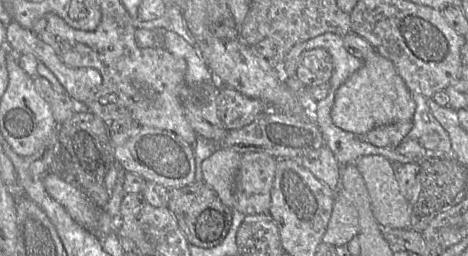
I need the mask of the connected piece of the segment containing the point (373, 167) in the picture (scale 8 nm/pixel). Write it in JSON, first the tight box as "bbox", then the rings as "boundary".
{"bbox":[356,155,411,228],"boundary":[[[369,155],[357,159],[356,165],[365,181],[372,211],[379,224],[383,228],[411,228],[411,204],[401,193],[397,180],[397,166],[401,163],[393,163],[381,155]]]}

